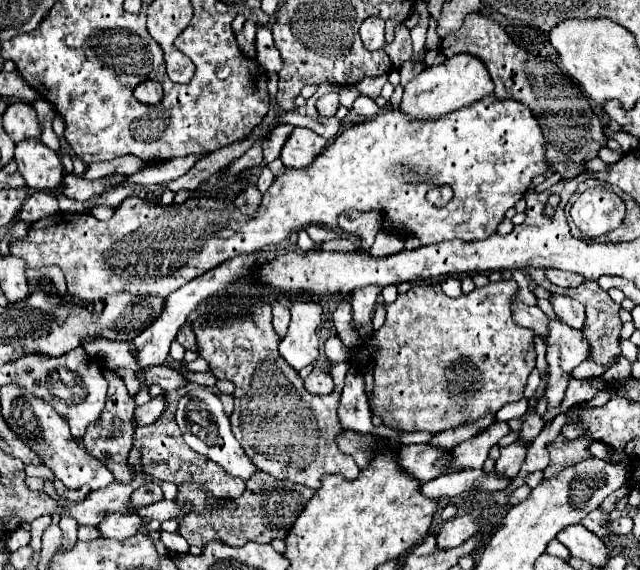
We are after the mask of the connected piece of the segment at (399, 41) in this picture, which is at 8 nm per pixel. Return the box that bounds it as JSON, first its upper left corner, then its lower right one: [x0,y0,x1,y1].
[384,23,412,69]

